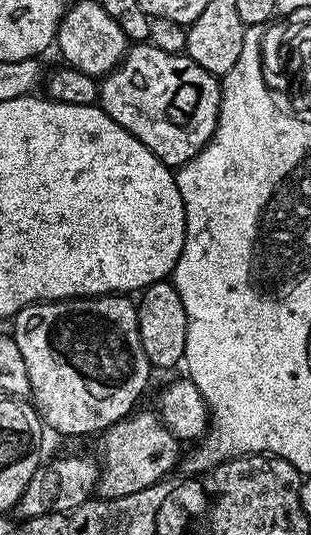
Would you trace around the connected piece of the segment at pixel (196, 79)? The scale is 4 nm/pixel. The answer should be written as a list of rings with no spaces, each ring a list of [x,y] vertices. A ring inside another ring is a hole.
[[[145,41],[129,46],[120,64],[99,80],[98,106],[115,123],[122,125],[122,129],[142,141],[142,145],[146,145],[146,149],[150,149],[150,153],[158,157],[158,161],[162,161],[167,167],[179,169],[190,162],[206,144],[212,142],[220,112],[220,84],[221,80],[206,73],[202,65],[194,65],[187,53],[162,53],[162,49]]]

